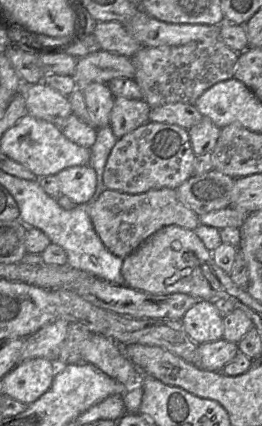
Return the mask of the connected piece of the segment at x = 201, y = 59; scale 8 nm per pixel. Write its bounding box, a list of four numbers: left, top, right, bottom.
[132,39,239,107]

